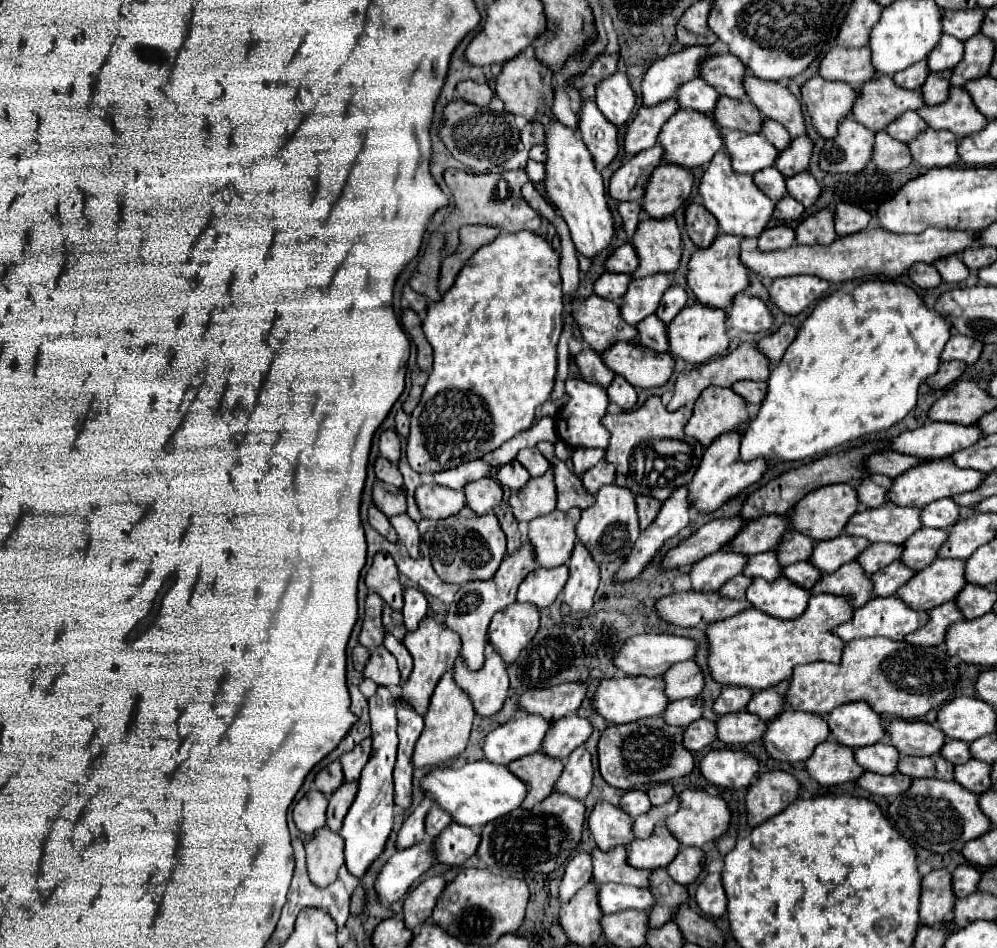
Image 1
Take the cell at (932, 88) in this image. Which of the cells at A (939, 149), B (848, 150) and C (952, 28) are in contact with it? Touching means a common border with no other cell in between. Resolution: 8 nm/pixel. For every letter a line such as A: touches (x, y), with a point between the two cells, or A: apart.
A: apart
B: apart
C: apart

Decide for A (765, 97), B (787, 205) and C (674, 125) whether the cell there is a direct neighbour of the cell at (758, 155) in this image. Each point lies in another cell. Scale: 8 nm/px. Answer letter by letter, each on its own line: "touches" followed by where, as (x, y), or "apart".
A: apart
B: apart
C: touches (721, 139)

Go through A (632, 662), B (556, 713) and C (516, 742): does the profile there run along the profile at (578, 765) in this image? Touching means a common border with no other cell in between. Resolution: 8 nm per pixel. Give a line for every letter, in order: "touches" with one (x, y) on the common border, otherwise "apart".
A: apart
B: apart
C: apart

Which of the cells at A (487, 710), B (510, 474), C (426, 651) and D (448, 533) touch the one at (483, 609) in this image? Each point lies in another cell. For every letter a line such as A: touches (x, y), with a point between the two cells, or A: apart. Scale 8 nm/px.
A: touches (468, 665)
B: apart
C: touches (457, 633)
D: touches (487, 578)

